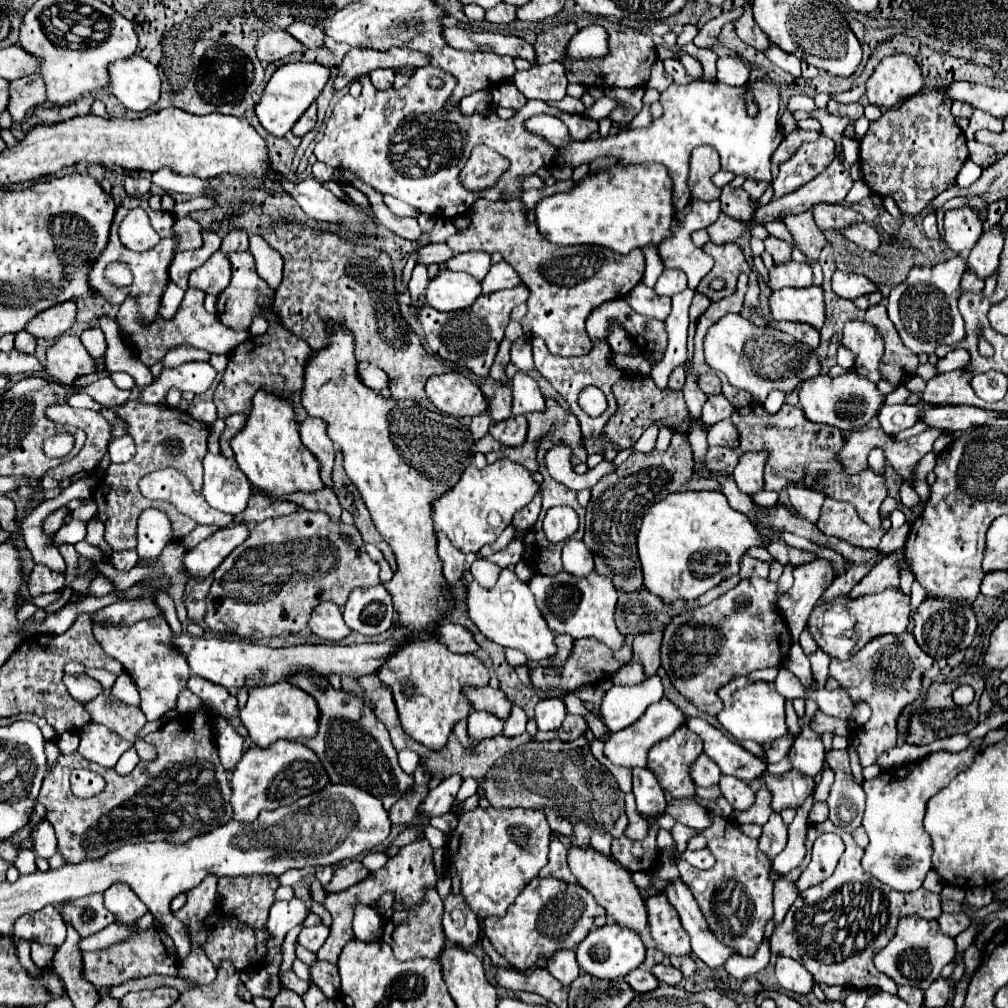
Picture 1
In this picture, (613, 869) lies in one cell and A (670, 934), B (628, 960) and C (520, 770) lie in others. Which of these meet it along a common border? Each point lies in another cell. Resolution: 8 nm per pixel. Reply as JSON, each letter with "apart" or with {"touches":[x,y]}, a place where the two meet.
{"A":{"touches":[647,916]},"B":{"touches":[629,928]},"C":{"touches":[581,846]}}

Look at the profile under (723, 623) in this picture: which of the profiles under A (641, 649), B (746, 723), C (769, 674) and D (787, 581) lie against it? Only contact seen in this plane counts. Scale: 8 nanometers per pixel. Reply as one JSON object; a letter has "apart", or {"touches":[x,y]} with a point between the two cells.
{"A":{"touches":[660,649]},"B":{"touches":[724,685]},"C":{"touches":[764,667]},"D":{"touches":[777,589]}}

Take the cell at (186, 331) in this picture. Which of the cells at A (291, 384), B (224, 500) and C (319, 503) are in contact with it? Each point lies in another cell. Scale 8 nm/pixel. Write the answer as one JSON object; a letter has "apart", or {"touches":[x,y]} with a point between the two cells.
{"A":{"touches":[238,345]},"B":"apart","C":"apart"}

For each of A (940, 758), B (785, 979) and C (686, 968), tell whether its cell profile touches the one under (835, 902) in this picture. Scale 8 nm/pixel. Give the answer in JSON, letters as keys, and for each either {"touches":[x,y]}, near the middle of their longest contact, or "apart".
{"A":{"touches":[882,881]},"B":{"touches":[801,963]},"C":"apart"}

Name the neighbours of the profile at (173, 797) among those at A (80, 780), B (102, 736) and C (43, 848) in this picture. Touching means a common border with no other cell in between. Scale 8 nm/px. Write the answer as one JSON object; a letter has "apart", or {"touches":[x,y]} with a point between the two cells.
{"A":{"touches":[89,769]},"B":{"touches":[92,761]},"C":{"touches":[53,831]}}

